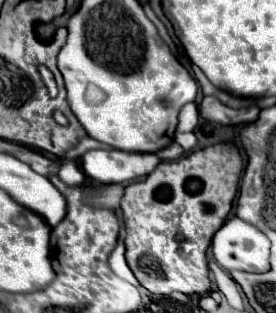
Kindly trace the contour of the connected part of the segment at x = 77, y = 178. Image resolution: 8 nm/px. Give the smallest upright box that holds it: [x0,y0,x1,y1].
[58,160,86,186]

